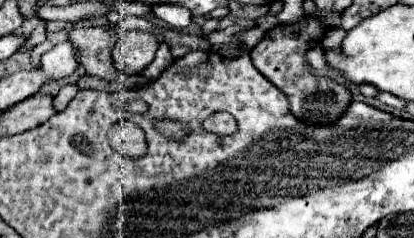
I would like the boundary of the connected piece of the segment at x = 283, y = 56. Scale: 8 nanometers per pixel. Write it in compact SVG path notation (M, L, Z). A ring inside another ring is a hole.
M304 17L292 25L278 25L266 33L266 37L252 49L252 57L250 57L254 67L288 97L292 105L292 113L298 119L312 121L312 123L334 121L350 105L350 91L346 87L336 85L330 79L314 77L308 73L308 63L304 59L304 53L312 45L316 45L326 31L328 29L314 17Z

